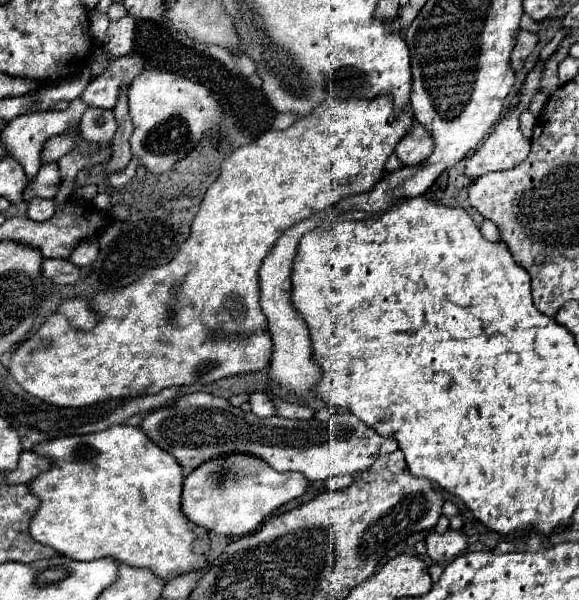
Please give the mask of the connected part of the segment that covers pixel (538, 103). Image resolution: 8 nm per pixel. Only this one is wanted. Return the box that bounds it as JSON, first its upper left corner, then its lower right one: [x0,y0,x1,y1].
[529,93,549,117]

